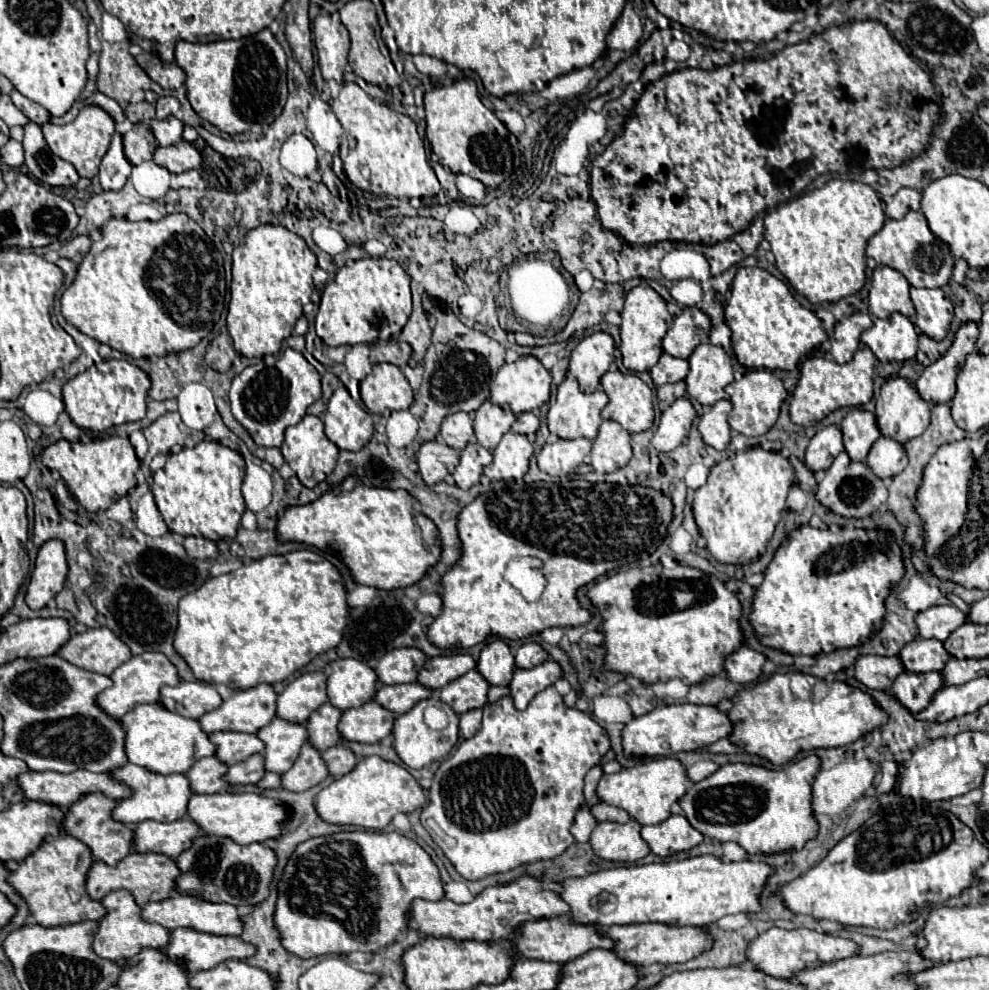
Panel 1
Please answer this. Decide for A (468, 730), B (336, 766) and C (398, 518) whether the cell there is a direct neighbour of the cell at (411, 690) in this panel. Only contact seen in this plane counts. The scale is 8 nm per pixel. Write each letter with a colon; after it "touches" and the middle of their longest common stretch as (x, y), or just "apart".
A: apart
B: apart
C: apart

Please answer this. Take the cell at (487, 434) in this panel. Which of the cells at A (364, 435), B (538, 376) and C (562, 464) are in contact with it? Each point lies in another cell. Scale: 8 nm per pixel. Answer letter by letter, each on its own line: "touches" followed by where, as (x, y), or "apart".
A: apart
B: touches (501, 407)
C: apart

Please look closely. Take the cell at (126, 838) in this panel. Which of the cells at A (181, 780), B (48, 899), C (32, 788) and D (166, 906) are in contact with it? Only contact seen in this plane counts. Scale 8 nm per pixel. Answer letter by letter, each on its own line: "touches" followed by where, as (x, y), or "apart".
A: touches (117, 819)
B: touches (81, 842)
C: touches (92, 793)
D: apart

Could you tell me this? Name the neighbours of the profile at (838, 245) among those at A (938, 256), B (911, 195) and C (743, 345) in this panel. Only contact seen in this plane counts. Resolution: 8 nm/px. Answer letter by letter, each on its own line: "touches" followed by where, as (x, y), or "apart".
A: touches (872, 236)
B: touches (884, 208)
C: touches (790, 287)

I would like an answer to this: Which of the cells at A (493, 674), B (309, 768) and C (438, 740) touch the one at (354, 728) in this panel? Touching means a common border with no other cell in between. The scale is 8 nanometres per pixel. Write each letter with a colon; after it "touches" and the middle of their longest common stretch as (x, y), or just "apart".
A: apart
B: apart
C: touches (393, 725)

